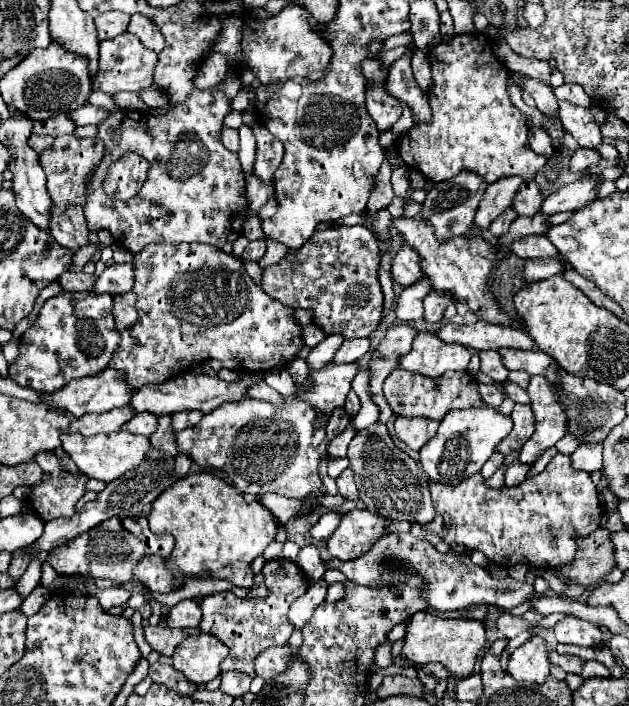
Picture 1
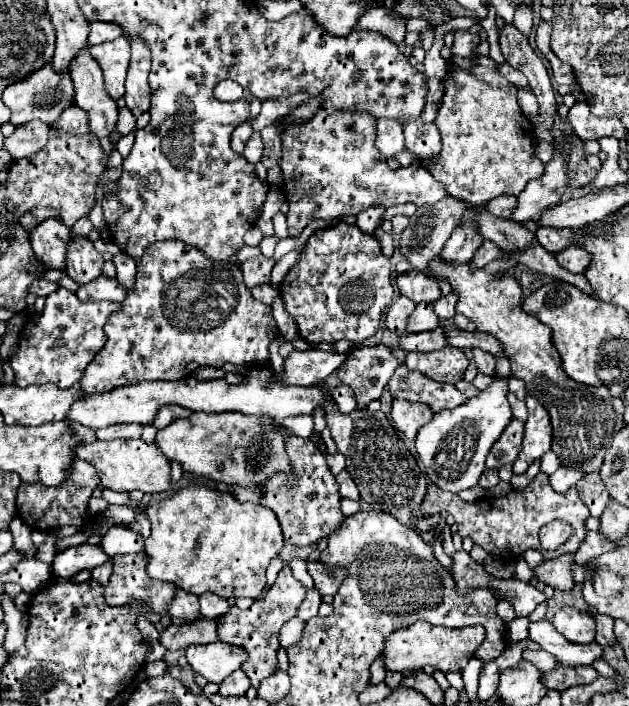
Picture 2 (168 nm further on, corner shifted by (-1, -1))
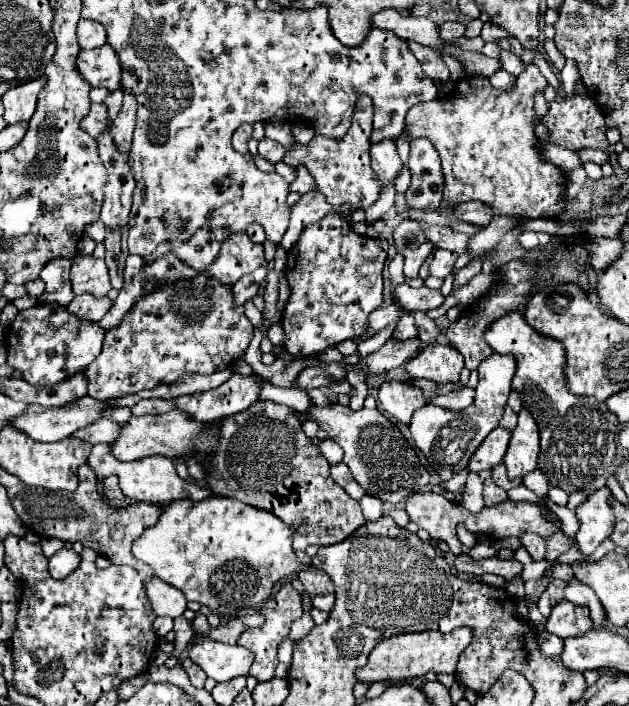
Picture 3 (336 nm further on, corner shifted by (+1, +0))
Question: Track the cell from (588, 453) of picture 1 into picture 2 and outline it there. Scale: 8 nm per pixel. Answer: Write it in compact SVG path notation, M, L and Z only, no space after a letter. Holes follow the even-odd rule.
M561 466L555 474L549 476L551 488L555 488L557 492L567 492L569 488L573 488L573 486L577 484L577 480L579 480L583 474L585 474L585 472L581 472L581 470L573 470L573 468Z

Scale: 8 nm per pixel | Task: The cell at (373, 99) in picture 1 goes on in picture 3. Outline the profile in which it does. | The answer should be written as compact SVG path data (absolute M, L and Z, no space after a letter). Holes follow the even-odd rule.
M383 139L379 143L371 143L371 167L377 171L383 185L397 177L403 163L399 159L393 139Z

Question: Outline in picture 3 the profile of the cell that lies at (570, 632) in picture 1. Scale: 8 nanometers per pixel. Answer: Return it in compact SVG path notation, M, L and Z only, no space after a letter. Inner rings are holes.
M561 601L551 609L551 615L547 617L545 629L561 639L577 637L587 633L593 627L593 621L589 617L587 607L573 605L571 601Z

